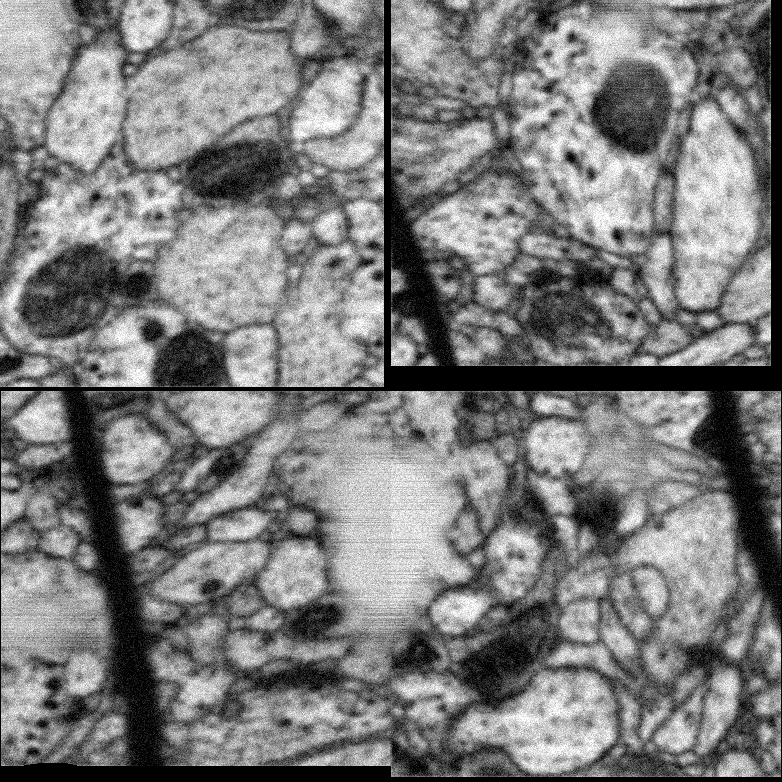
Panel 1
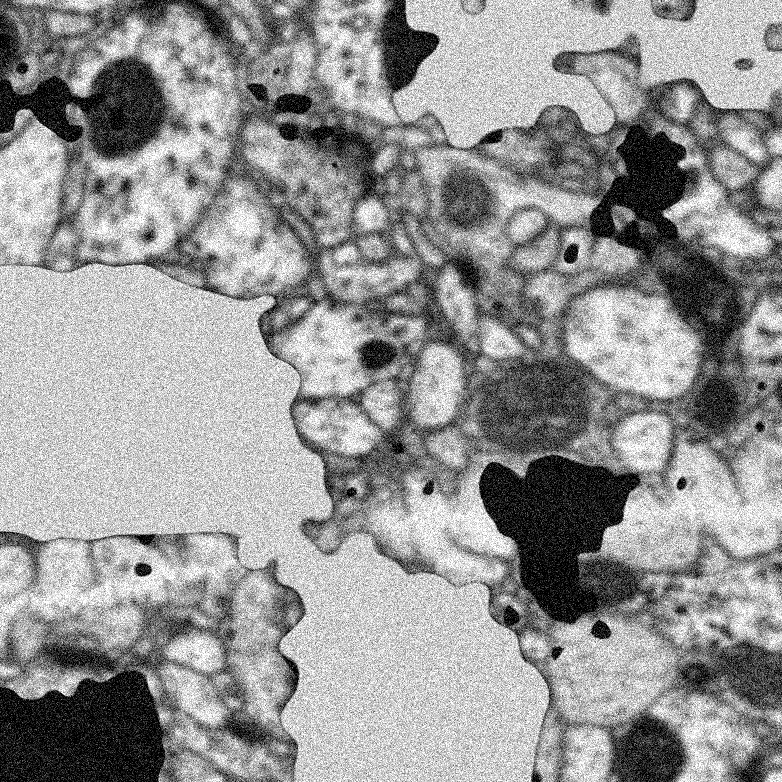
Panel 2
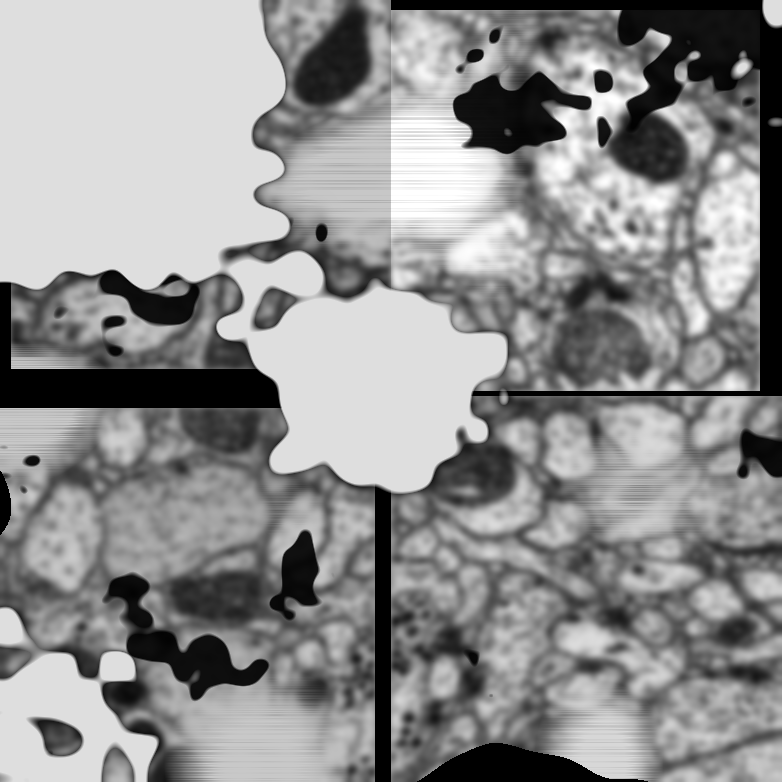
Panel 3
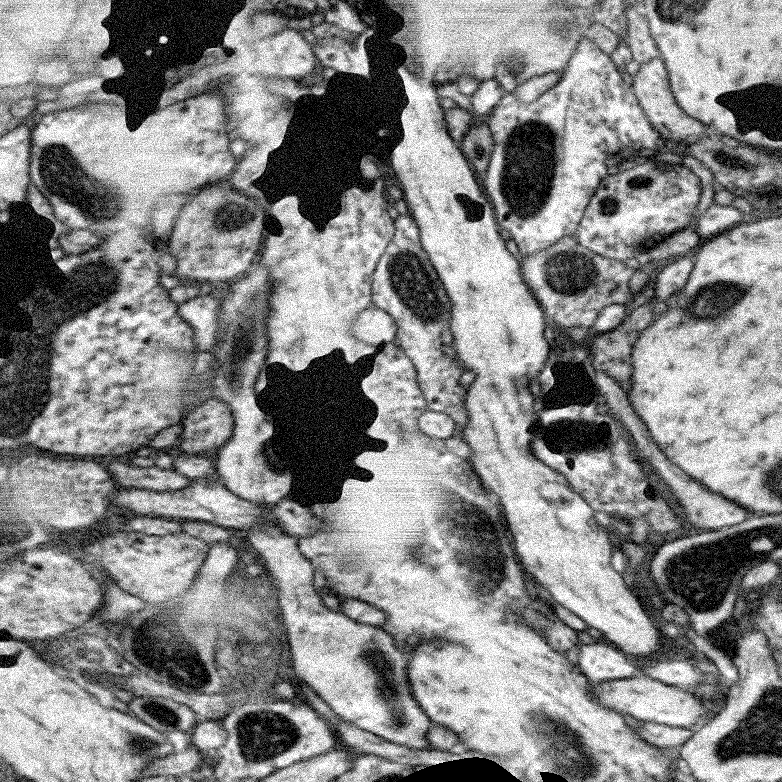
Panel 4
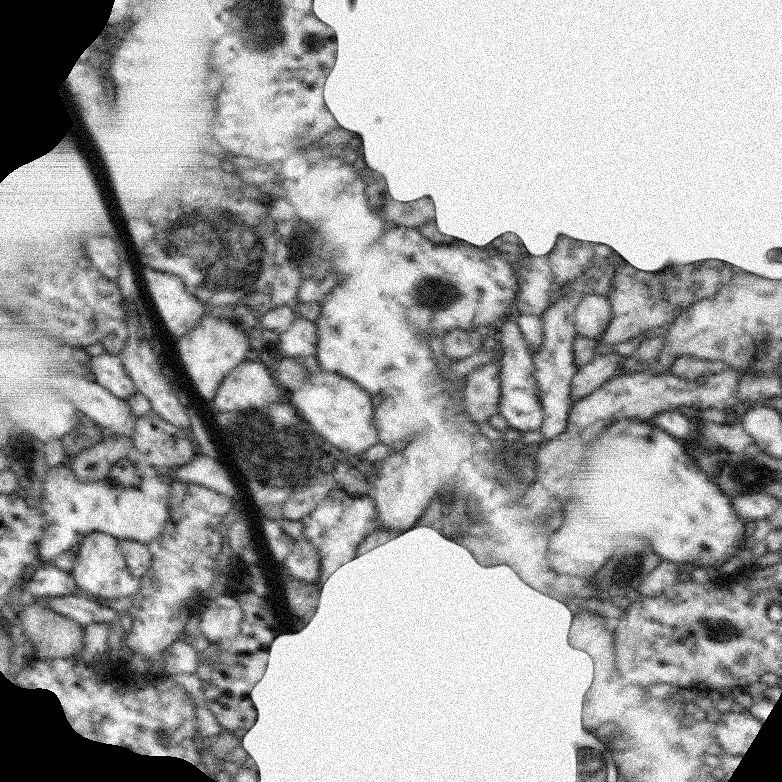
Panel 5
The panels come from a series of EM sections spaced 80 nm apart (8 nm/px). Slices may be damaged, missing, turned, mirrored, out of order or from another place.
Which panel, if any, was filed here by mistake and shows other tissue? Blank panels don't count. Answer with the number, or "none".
4

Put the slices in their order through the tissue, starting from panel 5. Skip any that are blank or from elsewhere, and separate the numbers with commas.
5, 3, 1, 2

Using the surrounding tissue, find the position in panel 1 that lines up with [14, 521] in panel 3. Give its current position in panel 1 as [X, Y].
[36, 106]

